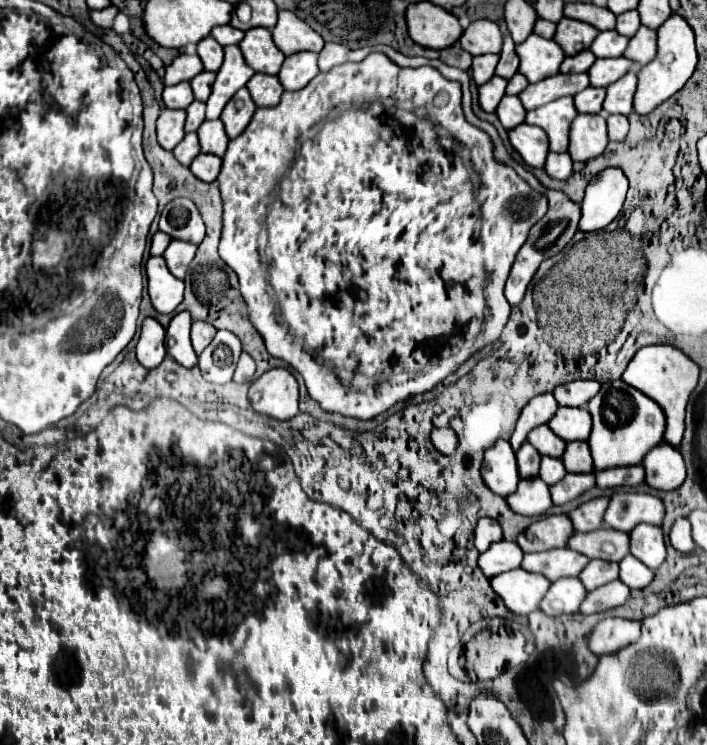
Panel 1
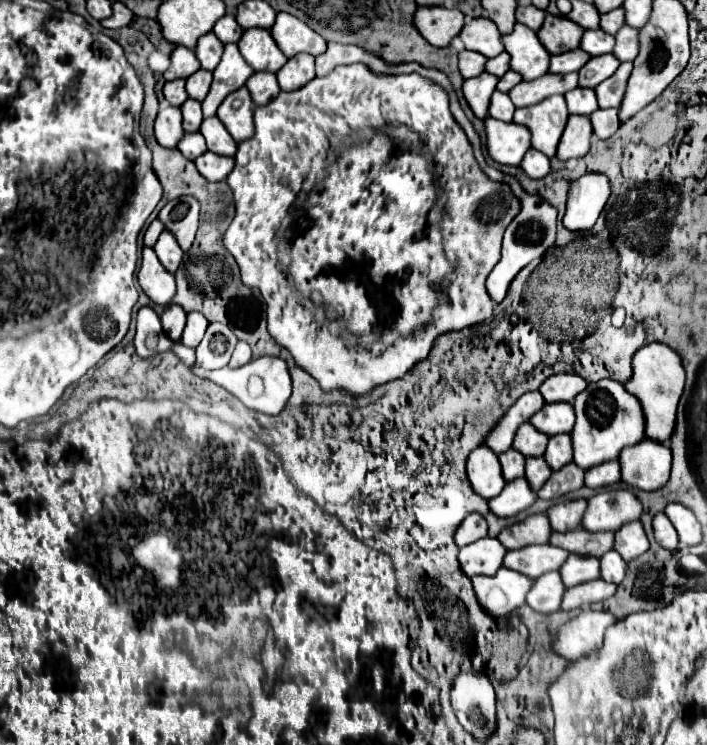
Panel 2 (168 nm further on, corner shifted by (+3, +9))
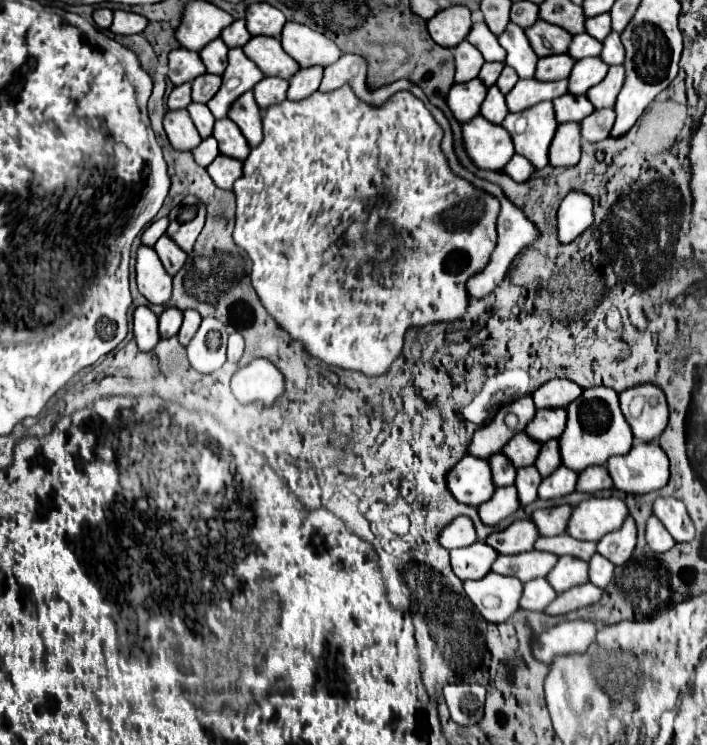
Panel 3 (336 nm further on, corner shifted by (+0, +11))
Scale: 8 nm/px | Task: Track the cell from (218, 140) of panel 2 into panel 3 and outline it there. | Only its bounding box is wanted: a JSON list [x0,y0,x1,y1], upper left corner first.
[212,118,250,160]

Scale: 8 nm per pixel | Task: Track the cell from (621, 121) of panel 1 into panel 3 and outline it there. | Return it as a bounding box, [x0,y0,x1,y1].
[580,110,616,142]

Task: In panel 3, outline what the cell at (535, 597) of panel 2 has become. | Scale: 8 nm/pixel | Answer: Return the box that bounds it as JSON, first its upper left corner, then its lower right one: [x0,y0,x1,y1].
[520,578,556,612]

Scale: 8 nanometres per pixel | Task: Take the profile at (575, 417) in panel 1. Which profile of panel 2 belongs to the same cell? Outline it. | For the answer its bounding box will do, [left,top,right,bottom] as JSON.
[529,402,575,436]

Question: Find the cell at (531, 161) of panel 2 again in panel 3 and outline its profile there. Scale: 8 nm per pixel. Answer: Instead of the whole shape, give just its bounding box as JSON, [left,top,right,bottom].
[504,154,536,182]

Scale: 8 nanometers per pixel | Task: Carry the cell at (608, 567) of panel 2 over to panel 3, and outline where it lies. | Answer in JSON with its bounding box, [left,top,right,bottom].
[590,554,614,588]

